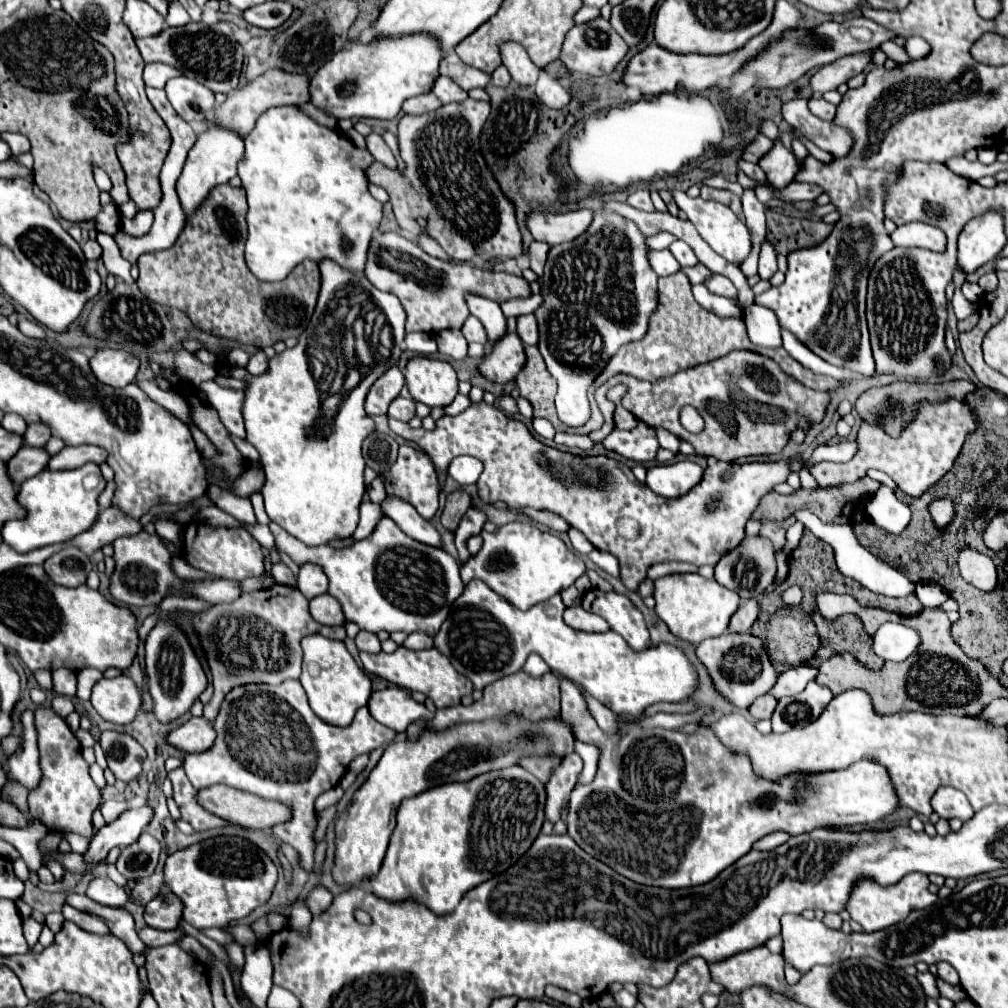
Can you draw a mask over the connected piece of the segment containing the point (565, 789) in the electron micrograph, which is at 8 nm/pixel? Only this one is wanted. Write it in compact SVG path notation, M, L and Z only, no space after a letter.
M572 753L566 755L564 761L552 769L552 775L548 779L546 785L546 793L548 793L548 803L546 803L546 819L548 821L558 821L564 807L568 807L568 799L570 799L570 791L576 785L576 777L582 771L582 759L580 755Z

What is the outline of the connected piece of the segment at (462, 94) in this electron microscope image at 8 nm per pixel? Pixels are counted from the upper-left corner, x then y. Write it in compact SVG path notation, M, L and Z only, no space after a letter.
M440 75L440 77L436 79L432 93L434 93L442 103L464 101L464 99L468 97L468 93L466 93L462 87L458 87L452 79L448 79L448 77L444 77L444 75Z

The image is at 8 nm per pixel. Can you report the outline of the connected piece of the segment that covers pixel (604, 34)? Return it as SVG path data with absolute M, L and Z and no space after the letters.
M596 17L596 19L588 21L588 23L576 25L576 27L572 27L572 31L568 31L564 47L562 47L560 61L570 71L578 71L578 73L586 73L586 75L592 75L592 77L600 77L600 75L612 73L616 69L616 65L626 57L628 51L630 51L630 47L612 29L612 25L606 19Z

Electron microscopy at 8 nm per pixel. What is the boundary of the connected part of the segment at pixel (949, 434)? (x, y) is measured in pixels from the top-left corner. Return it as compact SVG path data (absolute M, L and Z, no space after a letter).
M950 399L950 401L952 403L948 403L948 401L944 401L944 403L922 403L920 405L922 411L916 413L914 423L910 423L904 429L900 439L892 439L878 425L872 425L863 421L857 434L858 451L856 451L856 455L848 463L828 463L828 461L816 463L814 479L820 483L820 487L836 487L836 485L842 485L842 483L852 483L852 481L862 479L868 469L880 469L886 475L890 475L894 479L894 483L904 493L908 493L912 497L920 497L928 487L938 483L952 469L954 459L958 457L966 435L976 429L976 417L972 415L972 411L968 411L968 407L964 407L962 401L954 401L954 399Z

